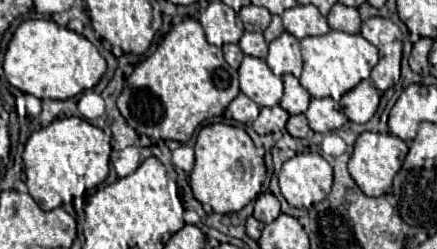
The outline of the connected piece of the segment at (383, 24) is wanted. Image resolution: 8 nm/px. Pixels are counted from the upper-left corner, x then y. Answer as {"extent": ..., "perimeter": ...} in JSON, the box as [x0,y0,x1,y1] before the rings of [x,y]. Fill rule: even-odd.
{"extent":[361,18,403,92],"perimeter":[[[369,18],[361,26],[361,36],[379,50],[379,64],[371,70],[371,80],[385,92],[399,80],[403,48],[401,30],[389,18]]]}

